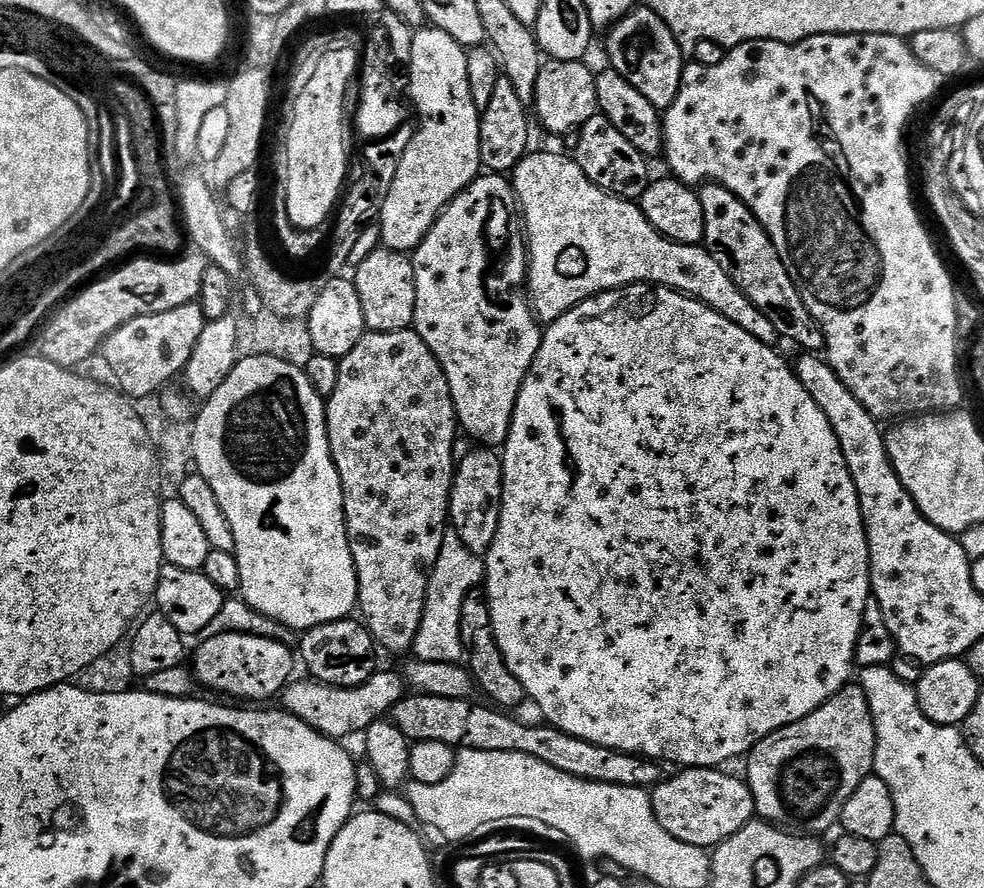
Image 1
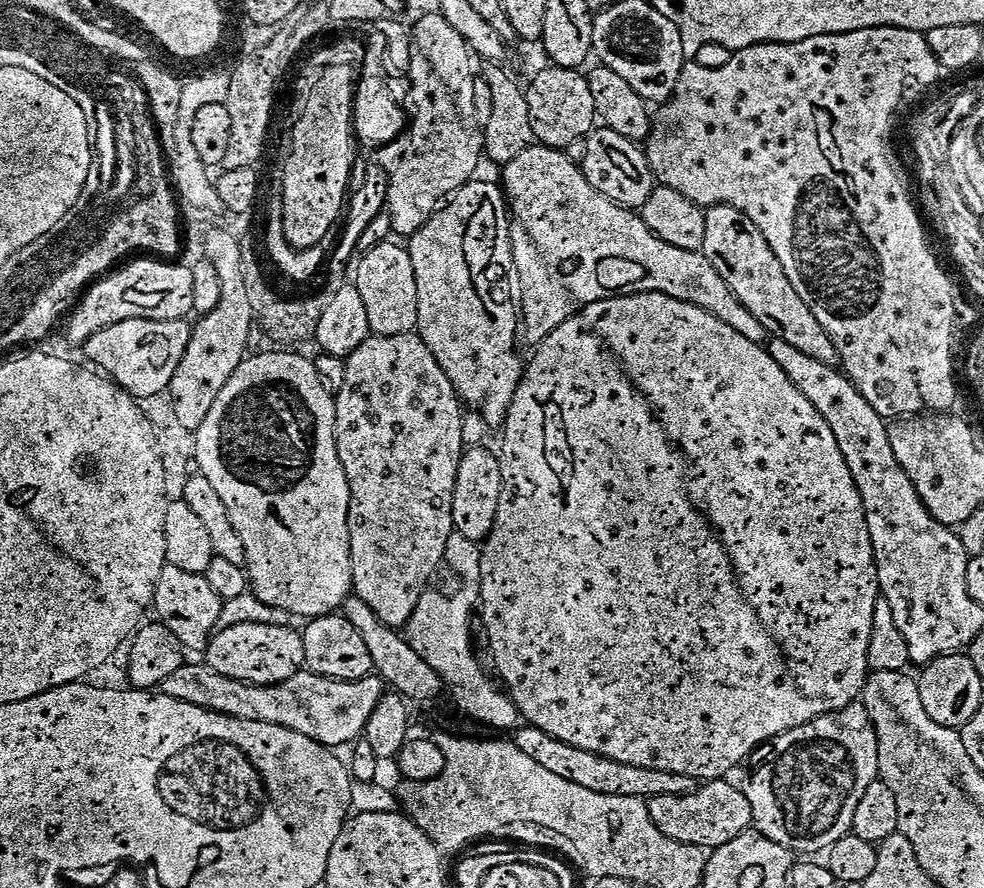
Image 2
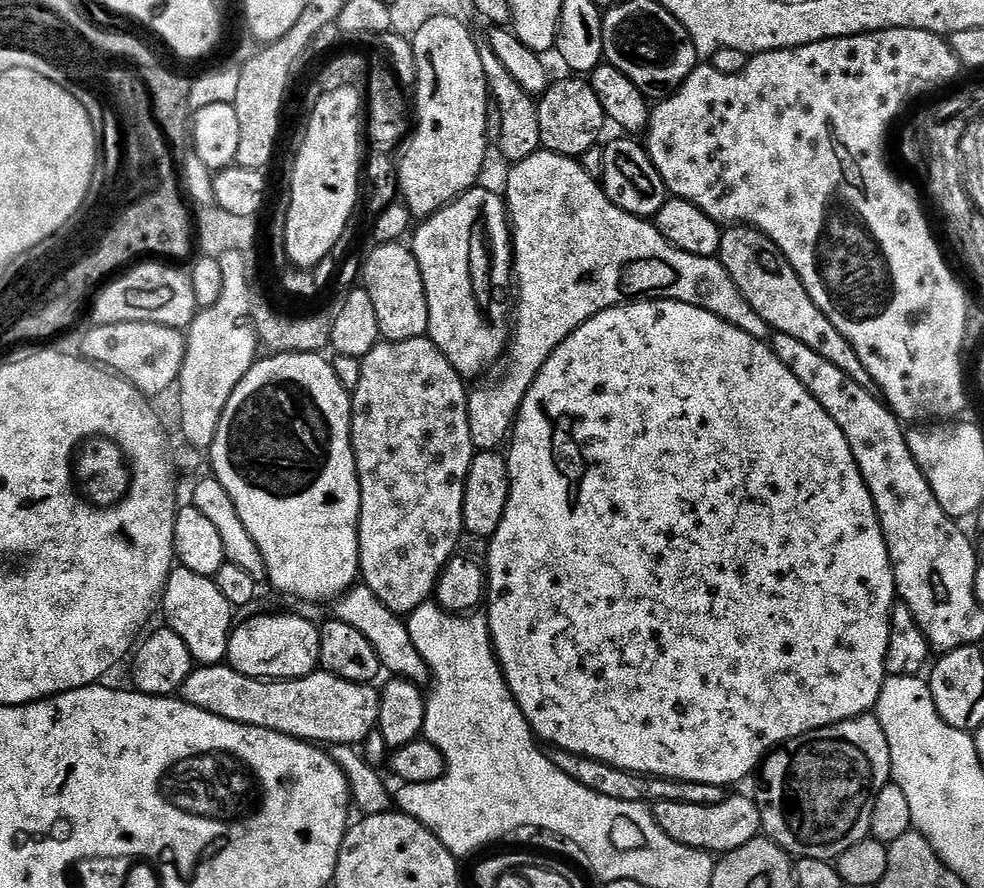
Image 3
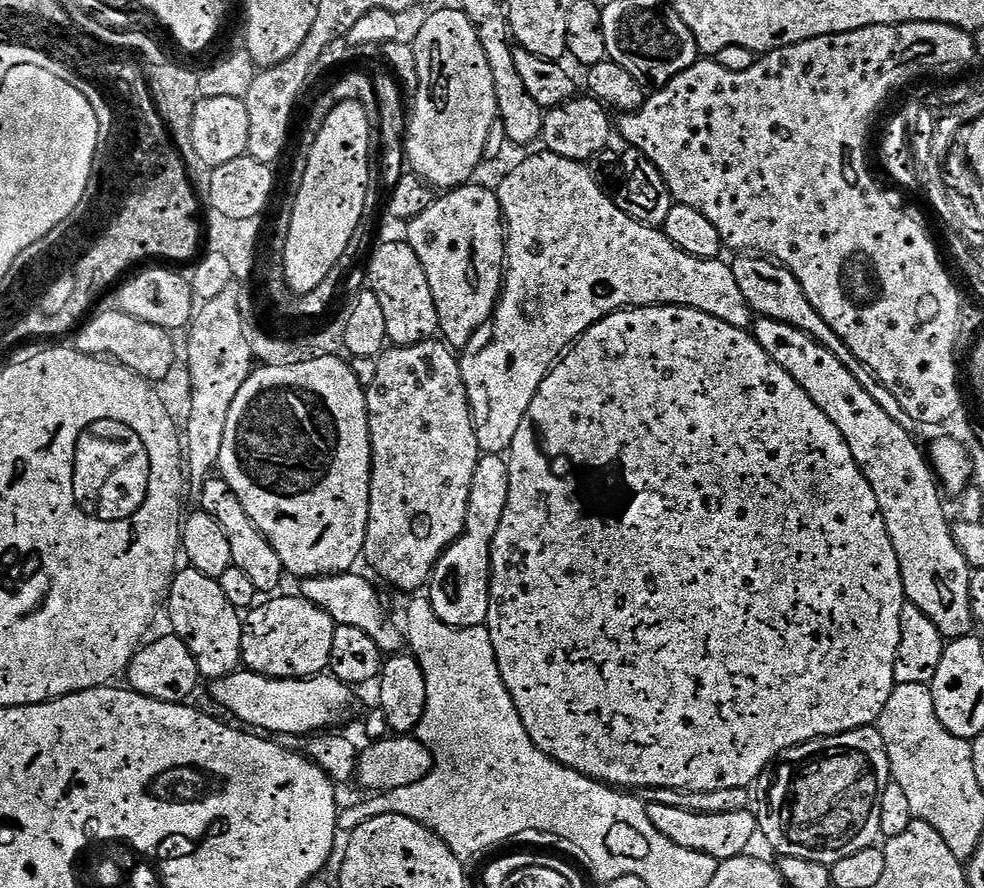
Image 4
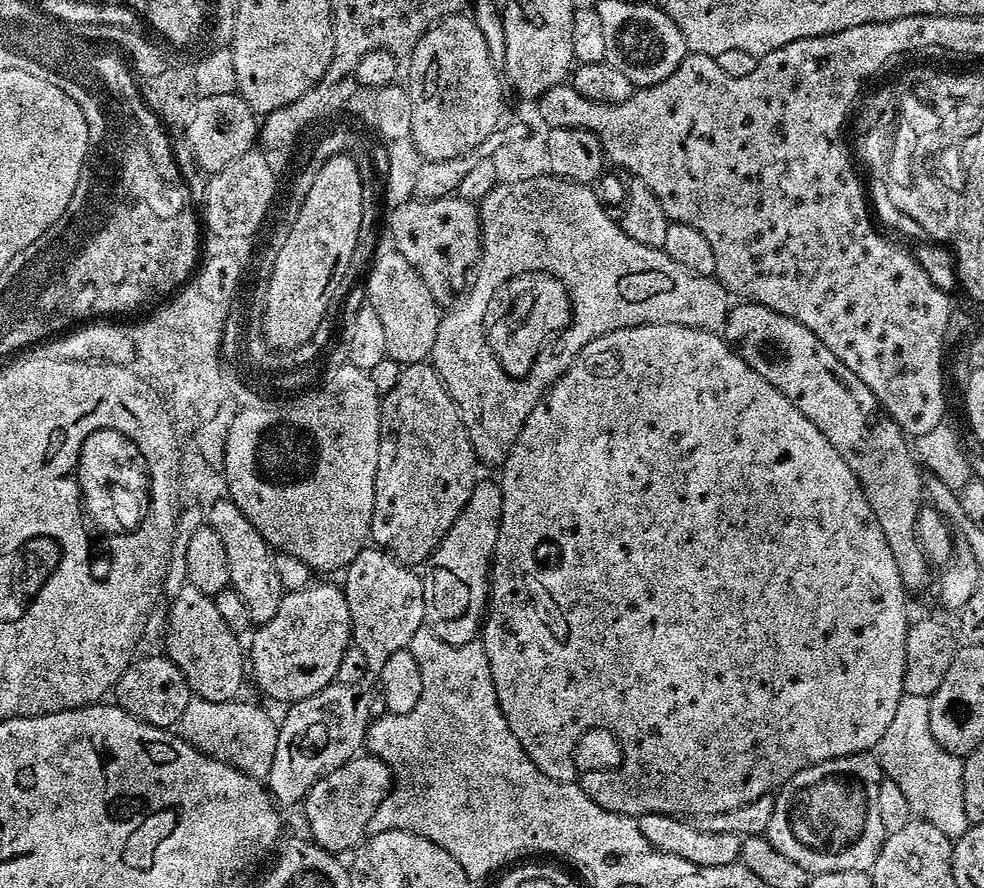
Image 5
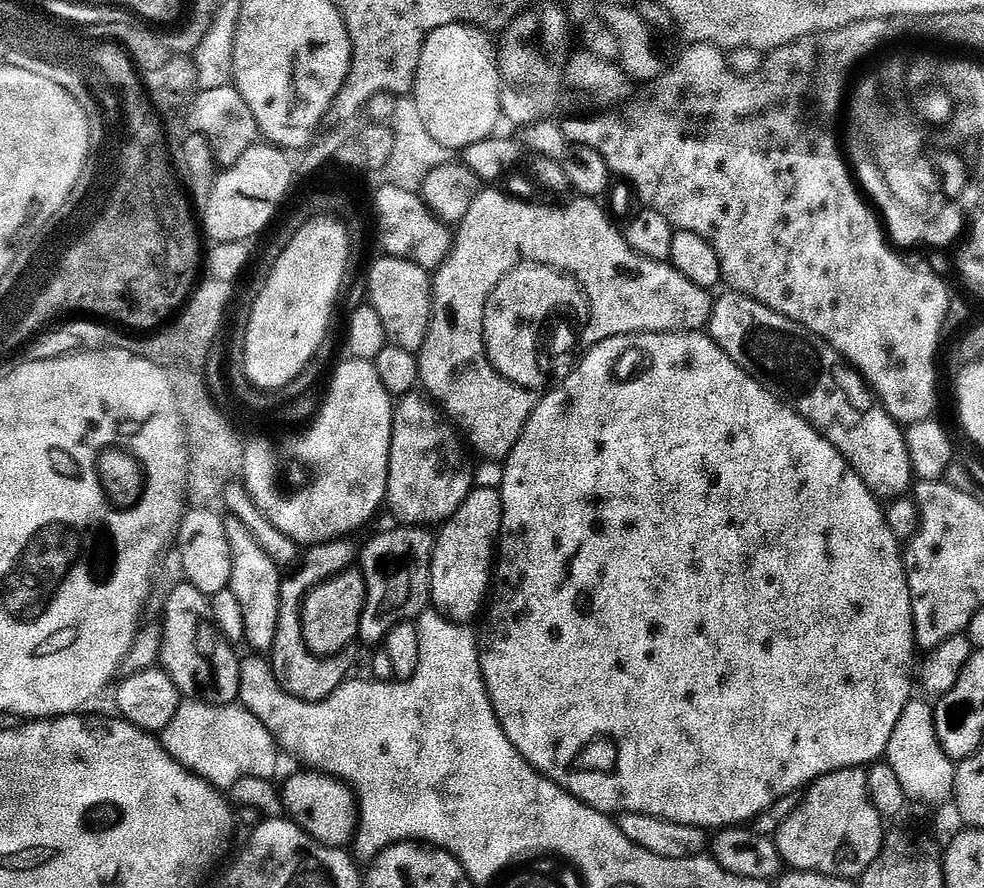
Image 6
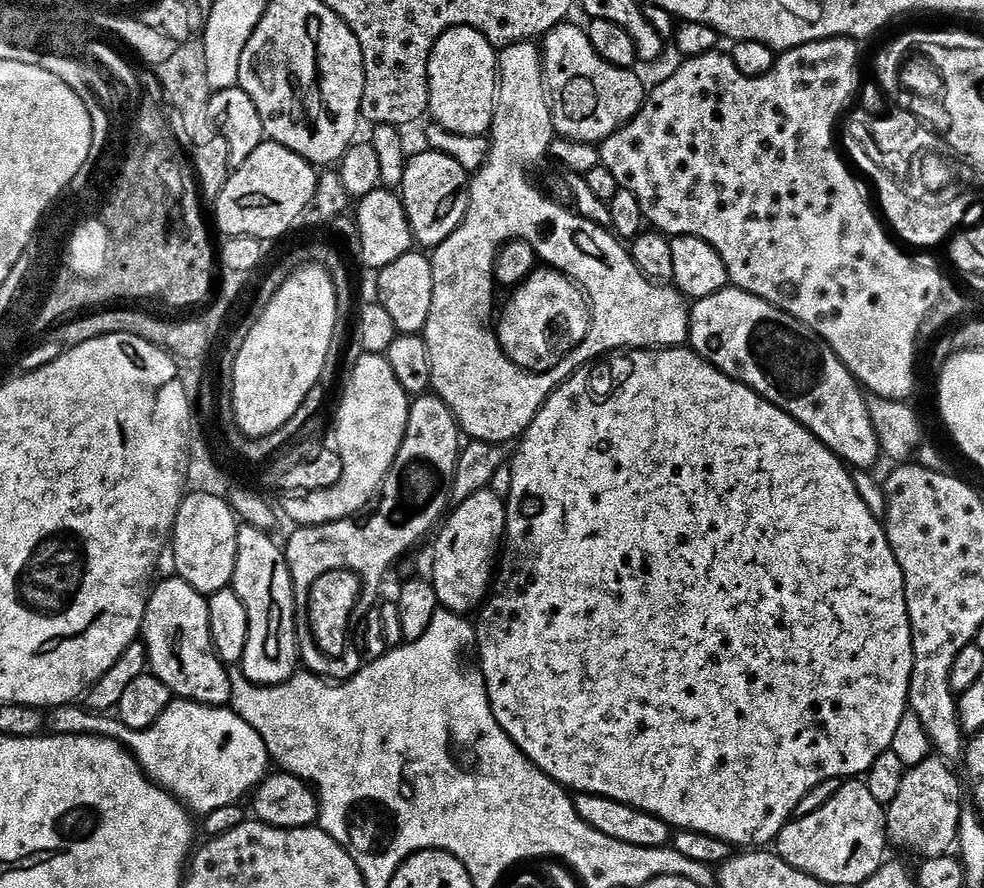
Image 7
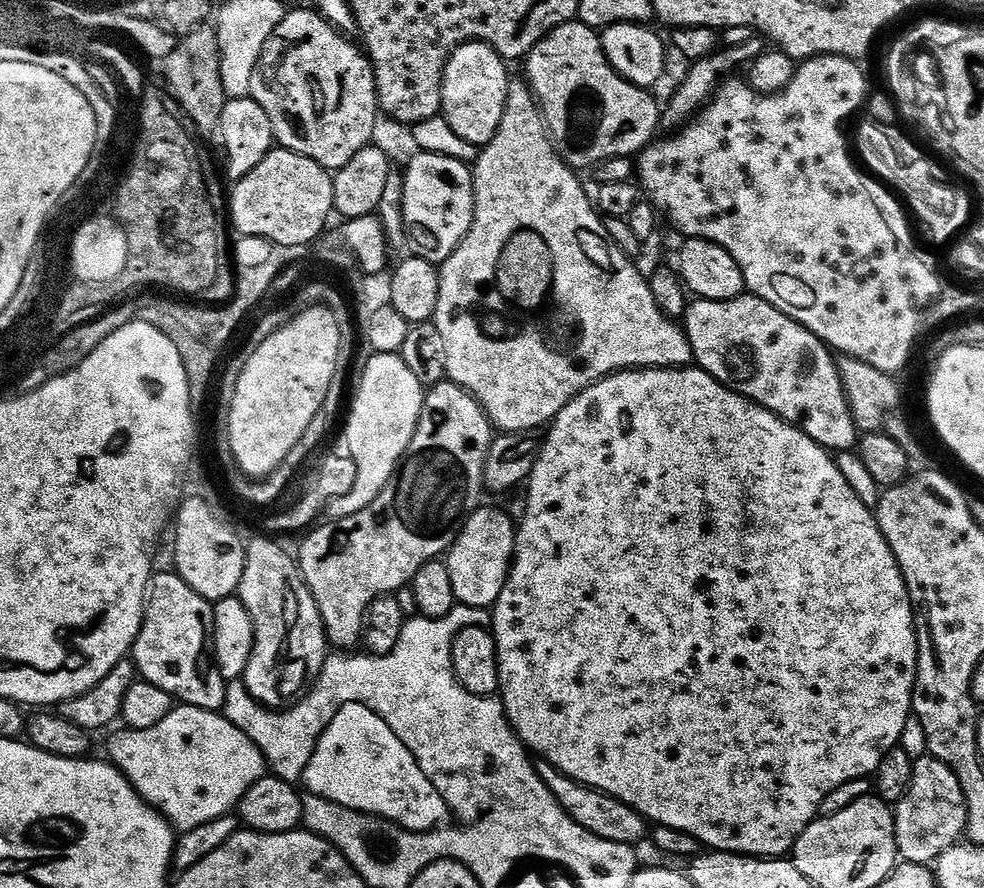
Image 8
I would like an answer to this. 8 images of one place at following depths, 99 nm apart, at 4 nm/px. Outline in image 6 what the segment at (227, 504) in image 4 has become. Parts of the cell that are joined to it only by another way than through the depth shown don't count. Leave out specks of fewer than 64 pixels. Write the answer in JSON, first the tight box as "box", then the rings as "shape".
{"box":[224,516,282,654],"shape":[[[228,516],[224,521],[226,538],[230,538],[230,554],[232,555],[232,592],[242,606],[242,618],[246,621],[244,640],[249,649],[264,654],[271,649],[276,641],[280,610],[280,586],[282,581],[281,565],[274,563],[270,554],[254,542],[254,534],[242,526],[236,516]]]}

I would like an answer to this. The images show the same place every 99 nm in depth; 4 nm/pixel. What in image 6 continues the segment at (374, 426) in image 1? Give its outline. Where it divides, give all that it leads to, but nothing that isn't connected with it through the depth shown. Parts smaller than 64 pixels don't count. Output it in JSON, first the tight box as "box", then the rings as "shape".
{"box":[386,394,474,522],"shape":[[[409,394],[403,397],[395,405],[392,413],[392,441],[390,442],[390,458],[388,459],[388,494],[386,497],[387,507],[392,507],[392,512],[396,516],[401,516],[401,521],[404,522],[428,522],[424,520],[437,520],[443,522],[449,520],[454,513],[456,513],[462,506],[462,502],[469,494],[471,494],[474,487],[472,481],[472,464],[468,461],[468,456],[464,453],[466,451],[466,444],[458,435],[457,429],[446,419],[444,412],[427,395],[416,396],[417,394]]]}

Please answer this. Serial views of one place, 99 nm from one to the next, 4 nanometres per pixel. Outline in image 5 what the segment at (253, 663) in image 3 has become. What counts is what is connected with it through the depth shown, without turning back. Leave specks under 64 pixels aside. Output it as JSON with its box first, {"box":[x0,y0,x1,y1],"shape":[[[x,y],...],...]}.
{"box":[250,583,353,706],"shape":[[[309,583],[285,595],[278,606],[278,612],[255,629],[256,637],[250,648],[250,672],[256,675],[256,684],[272,700],[283,706],[291,706],[309,699],[312,695],[326,690],[338,680],[342,658],[353,639],[351,611],[345,596],[345,589],[332,584]]]}

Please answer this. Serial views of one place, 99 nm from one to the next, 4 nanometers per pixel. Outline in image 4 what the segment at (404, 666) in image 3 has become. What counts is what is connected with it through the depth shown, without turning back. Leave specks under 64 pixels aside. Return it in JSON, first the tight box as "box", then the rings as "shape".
{"box":[299,571,406,654],"shape":[[[355,571],[342,572],[339,576],[313,576],[299,581],[299,595],[303,596],[318,610],[330,614],[334,623],[342,626],[354,626],[358,630],[363,630],[365,634],[370,634],[378,646],[378,650],[385,654],[400,654],[406,648],[406,636],[388,621],[388,616],[384,613],[384,604],[380,601],[380,596],[376,593],[376,588],[364,576],[356,576]]]}

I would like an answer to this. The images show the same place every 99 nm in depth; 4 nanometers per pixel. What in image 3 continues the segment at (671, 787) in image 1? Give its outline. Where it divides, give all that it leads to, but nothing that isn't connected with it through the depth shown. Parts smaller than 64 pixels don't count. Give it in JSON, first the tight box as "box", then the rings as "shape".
{"box":[651,795,761,854],"shape":[[[729,795],[714,806],[690,806],[682,802],[658,802],[651,805],[656,825],[674,842],[709,854],[727,854],[746,846],[761,835],[760,810],[755,799]]]}

